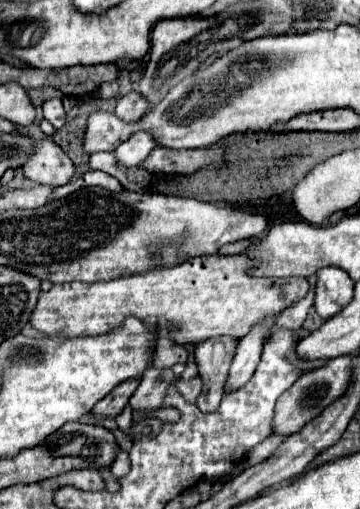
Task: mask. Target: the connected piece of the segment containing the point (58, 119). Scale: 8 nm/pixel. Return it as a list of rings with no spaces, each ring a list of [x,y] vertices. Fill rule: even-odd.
[[[52,98],[52,100],[46,100],[42,104],[42,110],[44,110],[44,118],[58,130],[64,126],[66,122],[66,112],[62,108],[62,100],[60,98]]]

